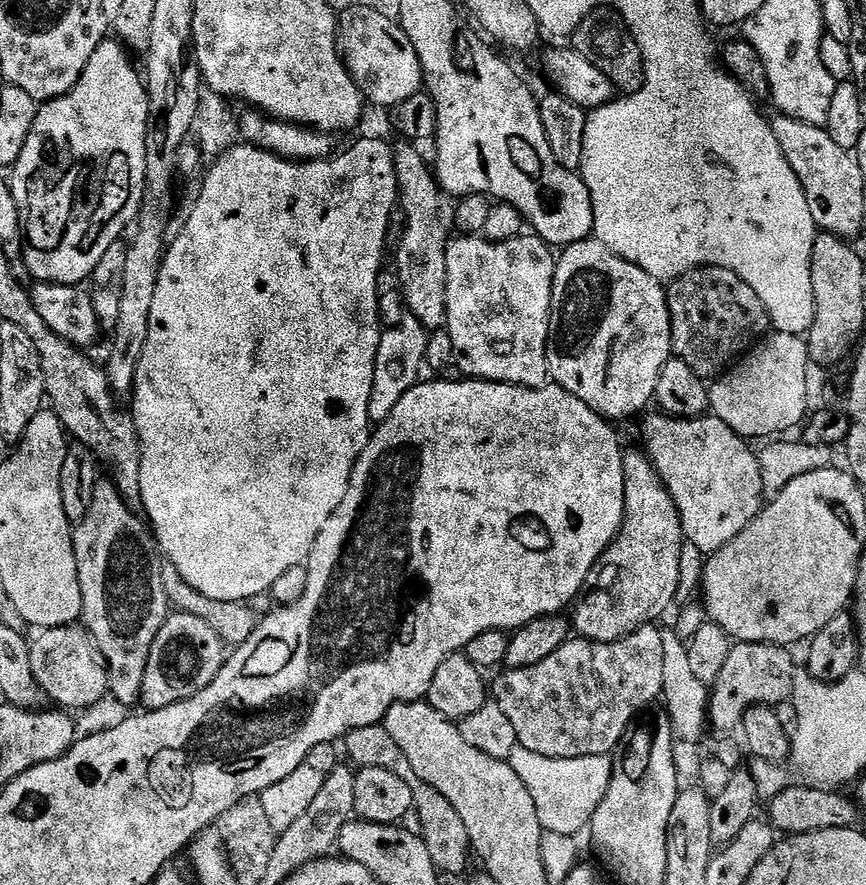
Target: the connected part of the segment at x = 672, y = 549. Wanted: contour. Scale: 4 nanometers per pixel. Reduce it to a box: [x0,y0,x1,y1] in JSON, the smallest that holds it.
[570,451,686,644]

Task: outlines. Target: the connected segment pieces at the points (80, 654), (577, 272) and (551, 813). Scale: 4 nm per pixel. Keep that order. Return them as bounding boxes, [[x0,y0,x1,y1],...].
[[30,624,109,710],[548,240,673,422],[507,746,612,838]]

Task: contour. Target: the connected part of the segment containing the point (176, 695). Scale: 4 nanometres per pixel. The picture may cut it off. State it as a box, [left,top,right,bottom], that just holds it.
[140,611,226,710]

